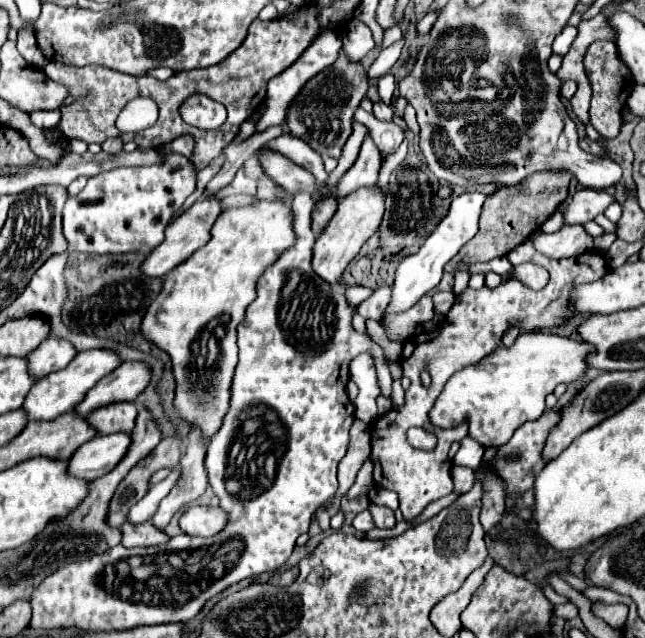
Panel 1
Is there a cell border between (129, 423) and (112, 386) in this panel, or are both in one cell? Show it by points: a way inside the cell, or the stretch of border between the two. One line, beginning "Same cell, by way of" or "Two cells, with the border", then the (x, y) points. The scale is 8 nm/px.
Two cells, with the border (87, 418), (95, 409), (98, 409), (99, 407), (106, 407), (111, 403), (118, 403), (123, 401), (136, 402)

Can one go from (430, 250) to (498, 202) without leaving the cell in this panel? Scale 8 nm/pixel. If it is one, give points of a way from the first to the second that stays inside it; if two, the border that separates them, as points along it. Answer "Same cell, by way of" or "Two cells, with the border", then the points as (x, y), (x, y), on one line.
Two cells, with the border (444, 271), (446, 264), (451, 262), (455, 255), (458, 255), (459, 251), (478, 233), (480, 214), (488, 196)

